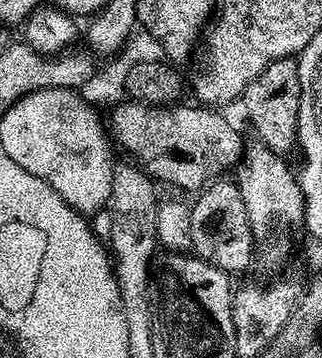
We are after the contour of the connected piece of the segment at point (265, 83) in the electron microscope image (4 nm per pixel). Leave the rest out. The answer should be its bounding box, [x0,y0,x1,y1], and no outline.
[241,57,301,155]

